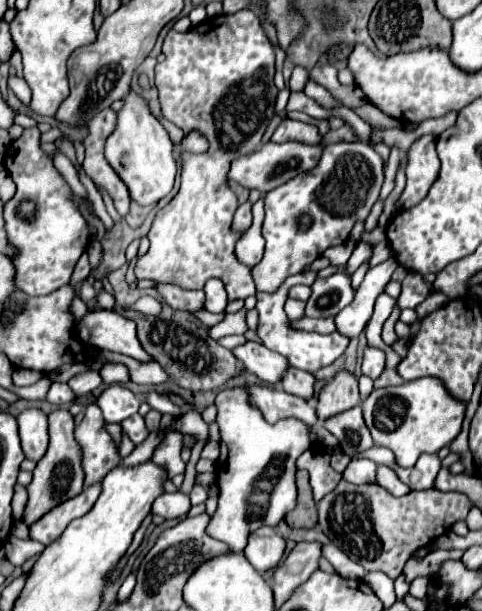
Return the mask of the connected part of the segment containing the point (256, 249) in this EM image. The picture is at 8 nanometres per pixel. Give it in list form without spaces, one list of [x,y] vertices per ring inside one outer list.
[[[262,194],[260,199],[252,206],[252,224],[246,234],[238,240],[236,244],[236,256],[242,264],[248,266],[256,266],[264,254],[264,238],[261,234],[261,226],[264,219],[264,197]]]

